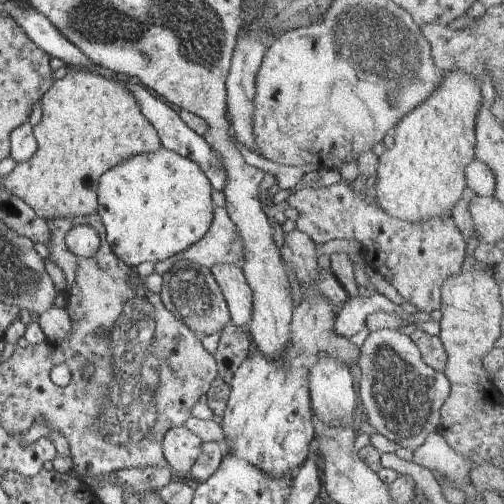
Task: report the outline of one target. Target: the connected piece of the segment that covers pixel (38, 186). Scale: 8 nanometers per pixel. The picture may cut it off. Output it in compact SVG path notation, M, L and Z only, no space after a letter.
M69 68L66 76L53 82L53 85L42 95L41 101L42 117L41 120L33 126L33 133L38 143L38 150L36 150L30 160L19 162L15 168L2 179L2 188L6 189L11 195L17 196L21 201L24 201L41 219L55 219L56 217L71 219L74 217L93 215L97 212L97 188L99 178L104 172L133 156L156 152L163 147L156 129L142 114L134 95L123 85L123 82L118 82L116 75L105 72L105 75L102 76L96 72L80 70L80 68Z

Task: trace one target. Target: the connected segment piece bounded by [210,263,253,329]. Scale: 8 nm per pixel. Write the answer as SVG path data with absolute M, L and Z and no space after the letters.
M218 263L210 267L228 305L230 322L248 328L251 321L253 294L243 270L230 263Z

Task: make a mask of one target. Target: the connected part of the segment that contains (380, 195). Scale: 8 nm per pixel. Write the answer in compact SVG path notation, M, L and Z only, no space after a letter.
M452 71L445 74L439 87L416 110L409 111L397 123L394 146L378 156L377 172L371 180L374 198L384 212L409 223L451 217L467 185L465 168L475 158L476 117L484 103L480 84L472 75L464 71Z

